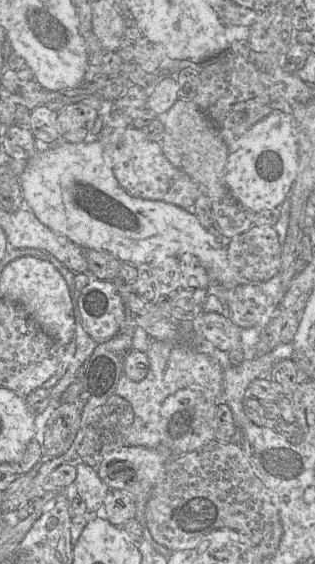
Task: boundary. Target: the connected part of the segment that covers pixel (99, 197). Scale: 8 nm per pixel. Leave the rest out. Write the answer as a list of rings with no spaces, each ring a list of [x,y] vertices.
[[[104,126],[98,137],[80,143],[61,141],[44,149],[43,145],[38,144],[38,151],[27,161],[19,176],[24,207],[31,210],[35,217],[54,233],[66,237],[82,249],[108,252],[122,263],[149,264],[153,260],[190,253],[198,258],[211,281],[224,288],[235,288],[246,283],[240,273],[230,265],[226,245],[213,237],[195,214],[167,202],[133,197],[119,185],[105,158],[104,149],[106,137],[109,137],[113,130]]]

